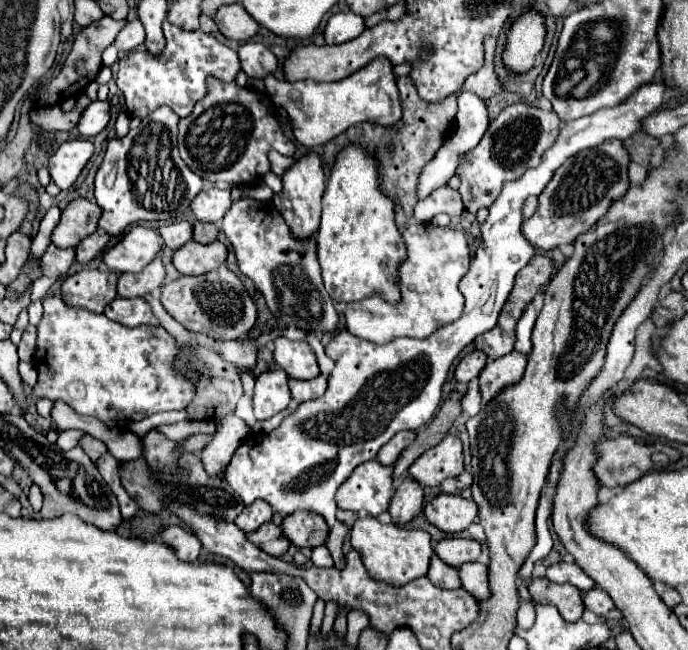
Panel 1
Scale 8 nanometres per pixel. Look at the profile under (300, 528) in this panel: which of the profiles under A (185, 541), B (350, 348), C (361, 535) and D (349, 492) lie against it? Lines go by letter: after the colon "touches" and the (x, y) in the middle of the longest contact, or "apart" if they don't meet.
A: apart
B: touches (316, 513)
C: apart
D: apart

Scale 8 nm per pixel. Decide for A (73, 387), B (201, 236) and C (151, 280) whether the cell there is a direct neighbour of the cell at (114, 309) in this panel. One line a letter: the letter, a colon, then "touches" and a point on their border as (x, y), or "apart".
A: touches (128, 325)
B: apart
C: touches (130, 298)

